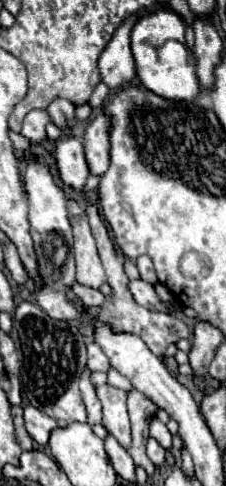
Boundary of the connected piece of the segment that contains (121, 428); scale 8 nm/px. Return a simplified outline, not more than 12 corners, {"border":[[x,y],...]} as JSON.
{"border":[[111,385],[95,391],[103,427],[127,449],[131,423],[127,395]]}

